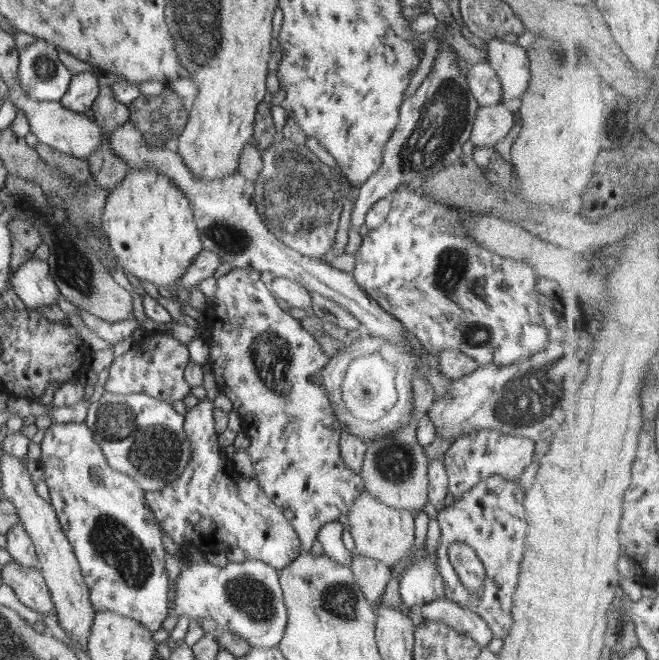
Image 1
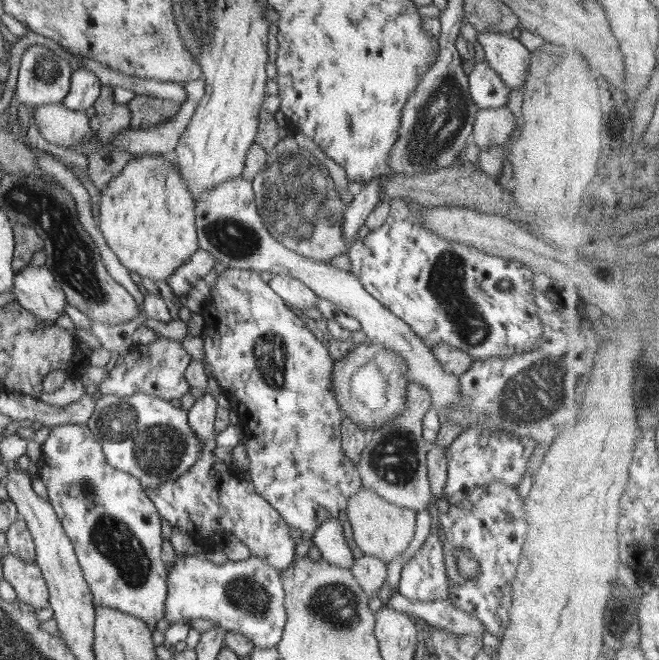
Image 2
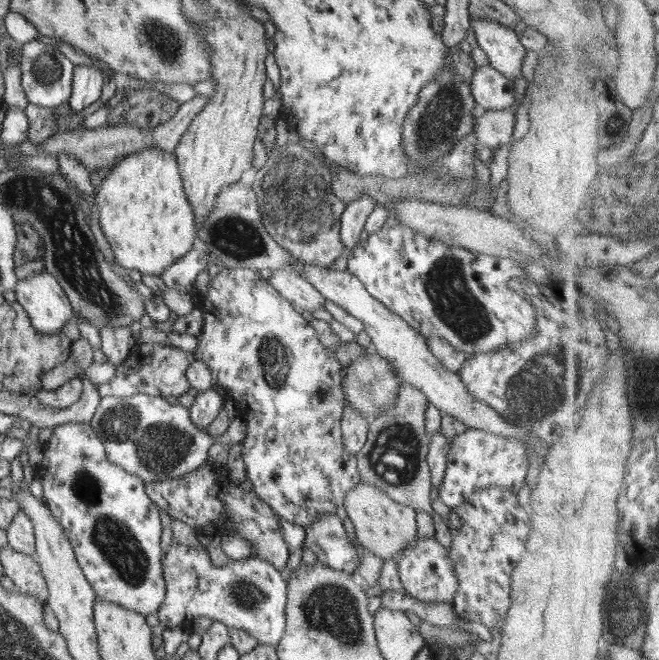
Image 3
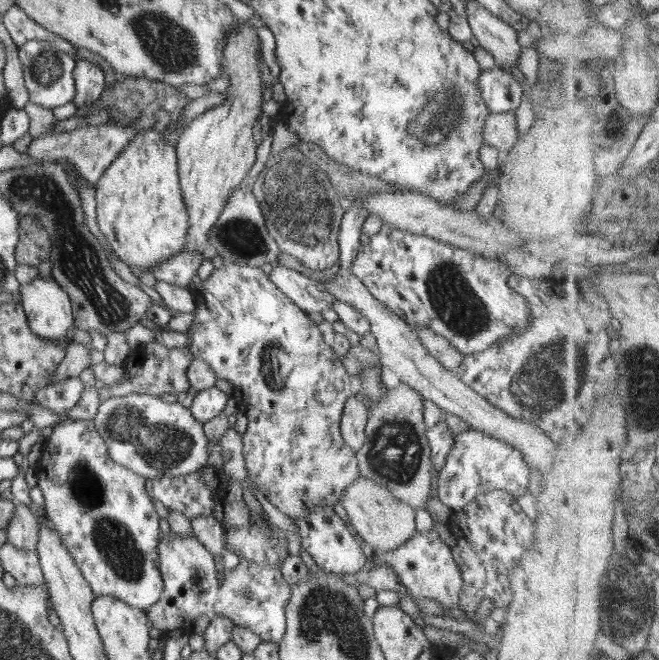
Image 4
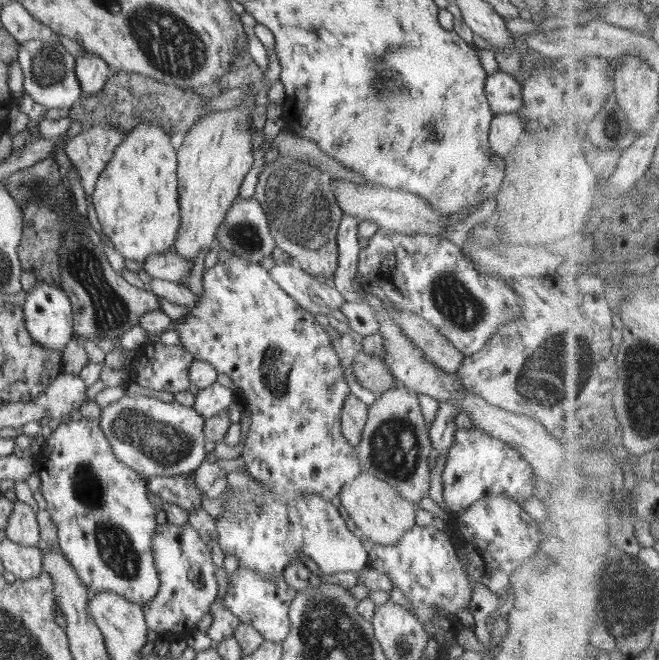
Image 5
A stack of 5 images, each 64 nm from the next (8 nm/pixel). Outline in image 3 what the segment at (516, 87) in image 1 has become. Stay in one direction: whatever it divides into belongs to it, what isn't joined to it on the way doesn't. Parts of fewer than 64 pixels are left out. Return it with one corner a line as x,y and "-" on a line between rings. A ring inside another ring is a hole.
470,17
470,25
480,48
488,56
490,66
513,81
520,76
526,49
520,43
516,32
492,19

